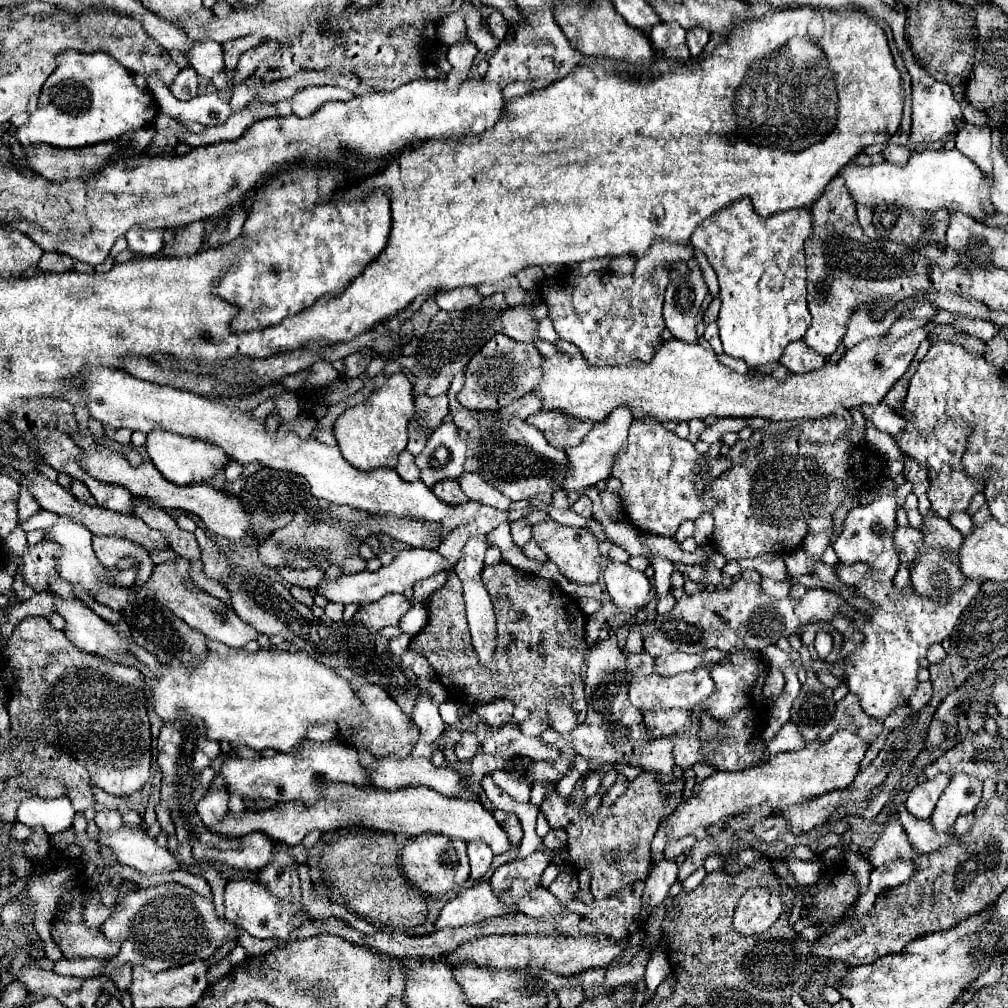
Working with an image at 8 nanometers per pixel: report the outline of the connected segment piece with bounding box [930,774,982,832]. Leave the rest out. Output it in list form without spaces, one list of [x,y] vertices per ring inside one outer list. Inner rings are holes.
[[[968,774],[952,776],[948,788],[940,796],[930,822],[936,832],[951,832],[958,816],[968,814],[976,808],[982,796],[982,780]]]

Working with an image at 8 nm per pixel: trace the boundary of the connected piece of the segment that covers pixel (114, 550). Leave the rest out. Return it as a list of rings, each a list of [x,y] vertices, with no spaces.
[[[96,536],[94,538],[94,552],[106,568],[114,568],[116,562],[126,556],[138,558],[138,562],[148,556],[144,546],[134,544],[128,538],[118,538],[118,536]]]

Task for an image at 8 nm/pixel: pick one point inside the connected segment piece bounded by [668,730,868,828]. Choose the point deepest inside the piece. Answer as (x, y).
(789, 778)

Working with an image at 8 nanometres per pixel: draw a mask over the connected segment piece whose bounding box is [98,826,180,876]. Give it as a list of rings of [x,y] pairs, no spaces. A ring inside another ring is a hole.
[[[122,826],[112,834],[100,832],[98,842],[112,848],[120,864],[132,866],[142,874],[154,873],[164,876],[180,866],[167,848],[158,846],[156,840],[148,838],[146,832],[134,826]]]

